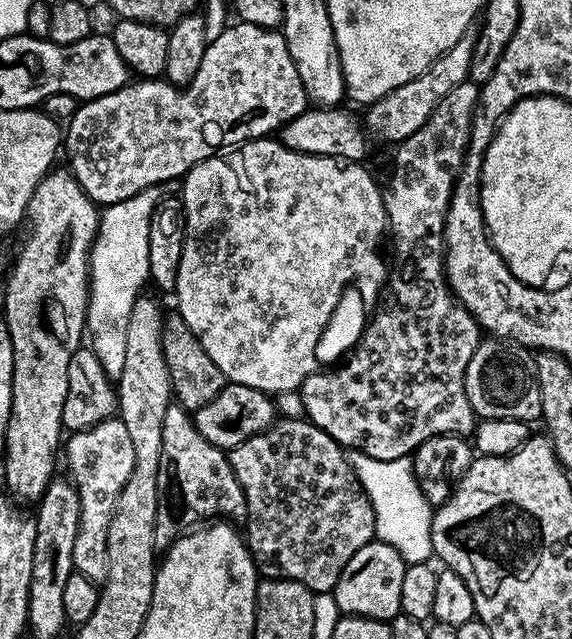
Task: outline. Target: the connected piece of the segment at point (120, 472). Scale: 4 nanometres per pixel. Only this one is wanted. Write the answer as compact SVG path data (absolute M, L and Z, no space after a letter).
M113 418L98 422L81 432L71 433L66 440L66 452L67 448L67 475L76 485L80 499L78 538L74 538L75 573L84 575L100 586L108 577L106 542L112 515L130 474L134 474L134 442L130 442L130 433L123 422Z

